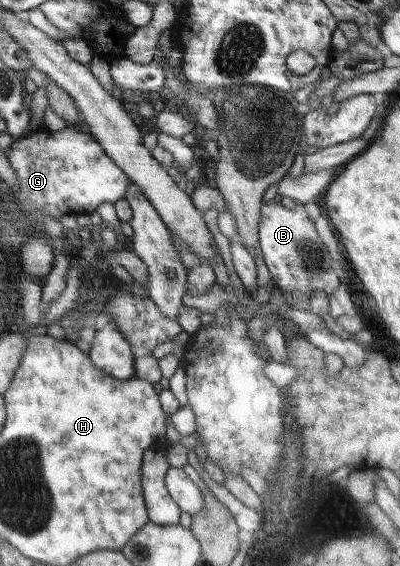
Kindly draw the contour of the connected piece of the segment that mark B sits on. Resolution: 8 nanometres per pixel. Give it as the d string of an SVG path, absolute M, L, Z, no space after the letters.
M270 201L260 209L258 240L262 259L266 263L276 288L281 291L291 291L295 297L310 297L315 291L323 291L329 297L339 292L339 277L331 266L331 256L327 254L325 243L319 238L315 223L309 215L304 218L301 213L285 208L279 201Z

